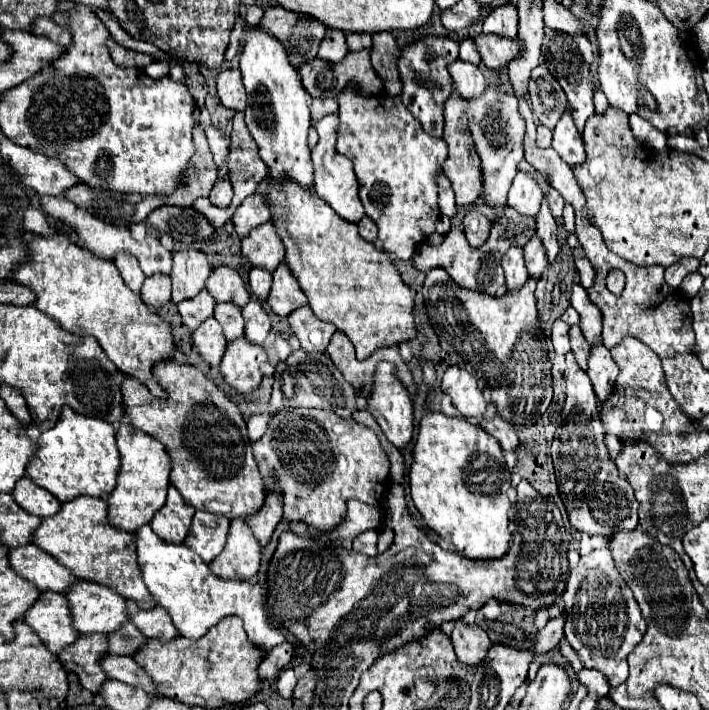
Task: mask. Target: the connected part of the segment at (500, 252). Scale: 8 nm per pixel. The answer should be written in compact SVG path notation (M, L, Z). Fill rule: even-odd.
M506 206L504 214L498 216L492 222L492 230L490 230L490 238L480 246L480 248L472 248L464 236L462 230L452 228L446 236L444 242L440 246L430 246L422 244L414 255L414 265L422 272L427 273L429 270L442 266L448 270L448 274L452 276L452 280L462 286L462 288L470 288L470 290L478 290L484 294L494 296L496 290L504 284L504 274L500 274L500 260L506 254L506 250L510 246L524 246L532 236L534 236L534 218L522 216L520 212L516 212L514 208Z

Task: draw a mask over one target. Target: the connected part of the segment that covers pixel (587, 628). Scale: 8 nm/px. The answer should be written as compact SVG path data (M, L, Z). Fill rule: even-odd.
M608 548L594 550L580 558L578 566L568 574L568 588L564 592L566 610L566 640L578 652L586 668L596 668L606 674L610 686L626 680L628 664L626 656L642 640L646 632L646 622L640 608L618 574Z

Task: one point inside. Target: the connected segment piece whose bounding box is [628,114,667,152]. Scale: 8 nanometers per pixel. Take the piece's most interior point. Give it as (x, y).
(644, 132)

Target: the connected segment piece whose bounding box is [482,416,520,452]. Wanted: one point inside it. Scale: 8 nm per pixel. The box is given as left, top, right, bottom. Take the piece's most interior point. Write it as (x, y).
(503, 432)

